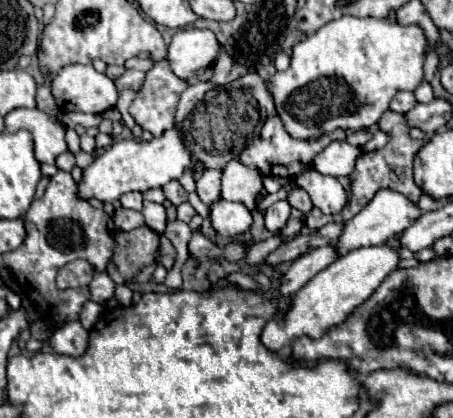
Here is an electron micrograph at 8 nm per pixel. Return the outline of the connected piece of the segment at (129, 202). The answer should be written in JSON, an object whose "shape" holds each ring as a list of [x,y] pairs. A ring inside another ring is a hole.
{"shape":[[[124,193],[120,197],[120,203],[128,209],[134,209],[134,211],[142,211],[142,203],[144,203],[144,195],[142,193]]]}

